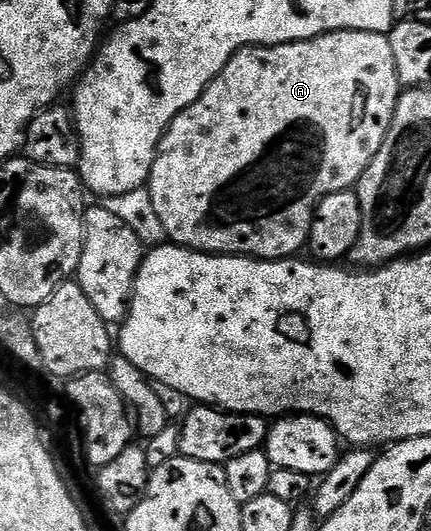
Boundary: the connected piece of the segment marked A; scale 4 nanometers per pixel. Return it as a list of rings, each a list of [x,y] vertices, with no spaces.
[[[327,31],[324,35],[317,35],[315,39],[308,39],[300,43],[281,43],[275,47],[243,47],[241,51],[237,51],[234,56],[231,57],[228,61],[228,65],[224,65],[224,69],[221,73],[206,86],[202,96],[192,105],[188,105],[188,109],[181,111],[181,113],[171,121],[169,129],[166,130],[166,136],[163,137],[162,143],[158,146],[158,155],[154,159],[154,164],[150,170],[148,190],[152,197],[152,205],[156,205],[156,214],[160,217],[160,225],[164,225],[164,229],[166,230],[167,240],[169,240],[171,244],[179,247],[186,247],[189,251],[205,251],[208,255],[248,255],[251,259],[273,260],[288,259],[297,256],[299,252],[301,252],[298,250],[300,250],[301,247],[303,250],[303,248],[309,244],[314,211],[320,205],[320,201],[324,201],[324,197],[328,197],[332,193],[351,190],[368,169],[372,157],[376,157],[376,153],[380,153],[380,145],[384,145],[384,137],[388,133],[388,129],[392,125],[392,117],[396,113],[399,94],[400,84],[398,74],[396,73],[396,57],[392,57],[392,45],[390,44],[389,35],[368,33],[367,31]]]

